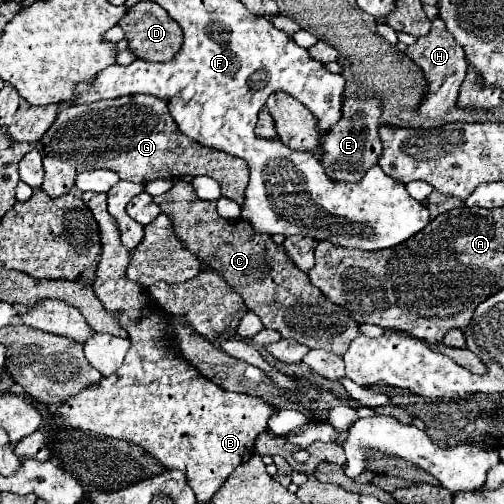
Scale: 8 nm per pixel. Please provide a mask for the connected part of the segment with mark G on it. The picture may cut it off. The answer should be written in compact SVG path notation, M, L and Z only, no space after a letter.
M123 96L91 106L63 106L53 126L39 140L43 150L45 180L39 186L51 198L59 198L75 186L75 176L85 170L111 168L121 180L147 184L159 178L177 180L183 176L211 176L219 182L221 194L237 204L243 202L249 182L247 162L227 152L205 148L183 136L167 110L167 102L155 96Z

